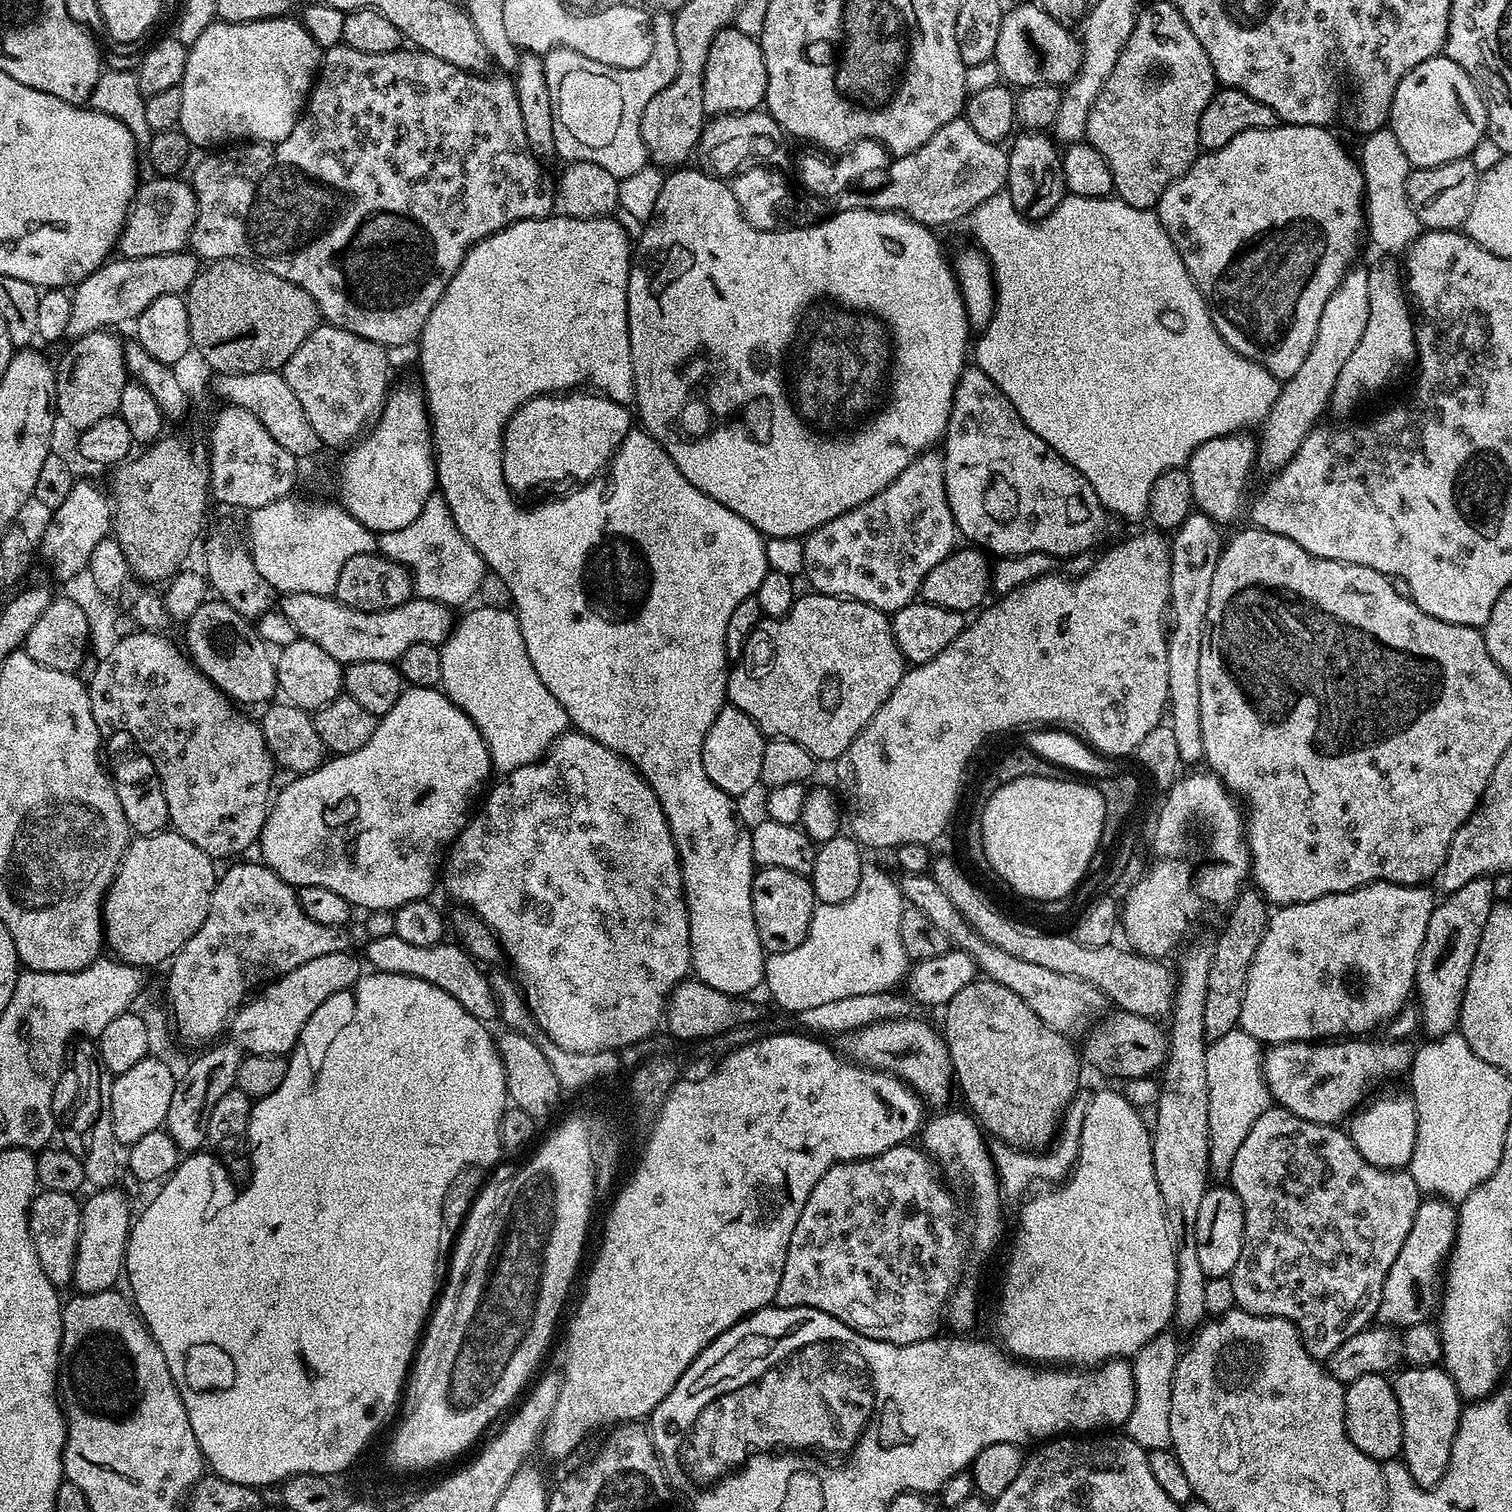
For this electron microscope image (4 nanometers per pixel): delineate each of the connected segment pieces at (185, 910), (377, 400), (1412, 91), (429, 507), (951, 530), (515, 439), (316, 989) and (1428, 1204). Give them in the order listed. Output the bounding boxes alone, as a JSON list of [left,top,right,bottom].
[[104,830,218,970],[282,322,388,450],[1388,54,1488,168],[378,494,486,606],[803,450,958,614],[502,390,634,494],[231,951,361,1056],[1376,1198,1460,1330]]

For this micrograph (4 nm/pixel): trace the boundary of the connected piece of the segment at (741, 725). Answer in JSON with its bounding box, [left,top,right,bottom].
[702,706,766,798]

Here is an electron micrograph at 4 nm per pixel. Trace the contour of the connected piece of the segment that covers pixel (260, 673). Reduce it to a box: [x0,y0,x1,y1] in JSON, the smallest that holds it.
[183,598,277,706]

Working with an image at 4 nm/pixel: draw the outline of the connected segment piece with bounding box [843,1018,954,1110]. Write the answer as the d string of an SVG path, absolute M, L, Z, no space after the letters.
M904 1019L874 1022L870 1026L847 1033L843 1037L843 1051L855 1063L863 1064L865 1068L899 1076L908 1087L915 1090L925 1105L932 1107L933 1104L936 1110L943 1109L952 1092L954 1096L954 1073L948 1043L944 1041L943 1035L937 1029L935 1032L926 1021Z

